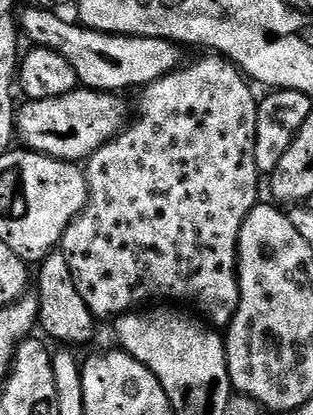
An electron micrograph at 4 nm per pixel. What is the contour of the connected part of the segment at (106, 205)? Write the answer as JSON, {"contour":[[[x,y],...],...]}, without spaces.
{"contour":[[[205,55],[205,58],[203,58],[202,61],[197,61],[194,65],[188,65],[188,63],[182,64],[175,72],[169,73],[165,77],[161,77],[155,83],[144,86],[144,88],[136,94],[136,97],[138,96],[137,109],[135,105],[135,116],[132,120],[126,124],[125,128],[121,130],[120,135],[118,135],[114,141],[109,141],[103,147],[99,147],[99,151],[95,151],[87,158],[87,164],[84,166],[84,170],[85,178],[89,184],[89,202],[85,205],[84,211],[82,211],[82,213],[80,213],[80,215],[77,216],[67,227],[67,231],[61,237],[59,249],[60,252],[65,254],[65,258],[69,261],[71,275],[79,287],[79,295],[83,297],[83,303],[85,303],[89,310],[93,312],[94,317],[98,319],[104,319],[104,317],[116,319],[124,314],[134,312],[134,310],[138,307],[144,306],[146,303],[181,303],[177,301],[186,301],[187,304],[194,305],[194,307],[198,309],[196,312],[200,314],[210,326],[227,327],[232,323],[235,311],[239,307],[239,283],[237,282],[237,244],[239,243],[239,231],[243,227],[247,215],[251,215],[253,208],[259,204],[259,197],[257,197],[257,180],[259,180],[259,174],[257,171],[257,164],[255,163],[255,123],[257,122],[259,97],[258,94],[253,94],[252,88],[254,89],[254,86],[250,84],[245,74],[242,73],[232,61],[220,55]]]}

